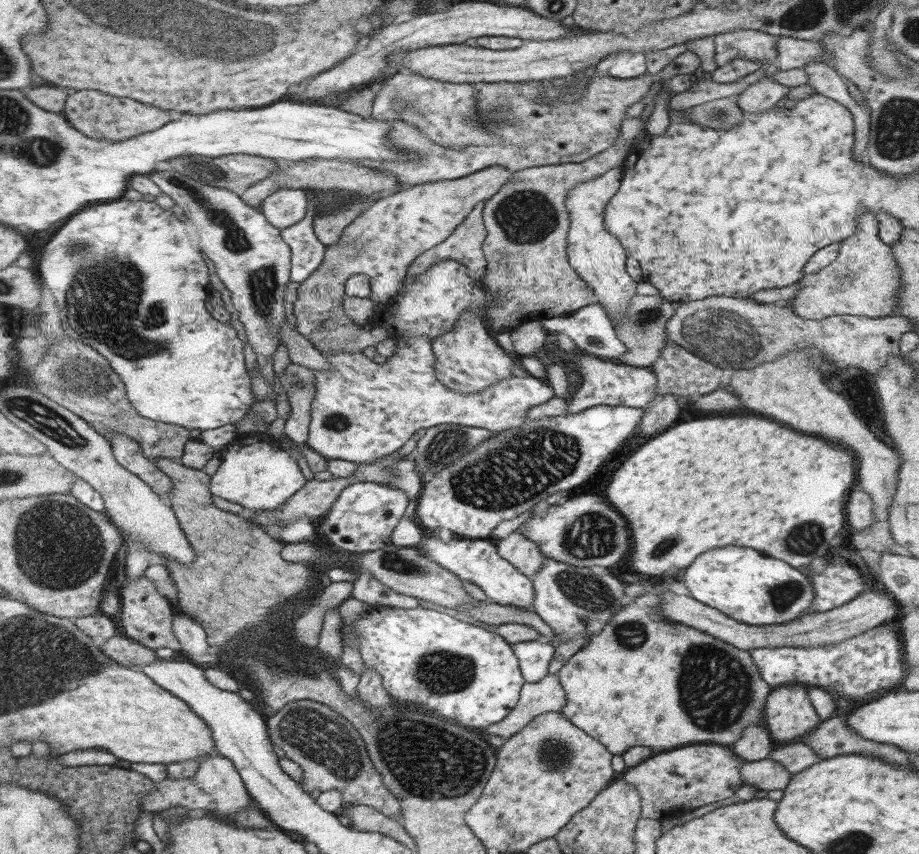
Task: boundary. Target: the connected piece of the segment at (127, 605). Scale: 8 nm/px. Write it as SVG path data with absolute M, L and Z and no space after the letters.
M139 578L135 582L126 582L120 589L122 597L122 624L125 635L149 648L171 648L182 651L182 641L174 631L174 603L161 594L157 587L159 584L149 578Z

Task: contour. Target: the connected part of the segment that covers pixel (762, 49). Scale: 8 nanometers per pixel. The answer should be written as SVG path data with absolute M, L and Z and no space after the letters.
M735 30L717 34L714 60L717 67L727 66L731 61L747 56L749 60L762 64L776 64L776 39L757 30Z

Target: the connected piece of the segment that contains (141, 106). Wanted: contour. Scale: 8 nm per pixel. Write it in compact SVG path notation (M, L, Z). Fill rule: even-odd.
M81 90L69 96L64 114L75 128L86 133L89 137L123 142L128 138L135 138L145 132L153 132L165 126L169 121L183 116L179 110L165 110L147 105L131 98L115 98L101 92L101 90Z

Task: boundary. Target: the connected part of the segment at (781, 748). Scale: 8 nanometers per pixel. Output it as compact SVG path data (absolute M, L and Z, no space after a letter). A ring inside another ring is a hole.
M787 742L786 745L774 744L769 758L782 764L791 775L821 760L807 745L798 742Z

